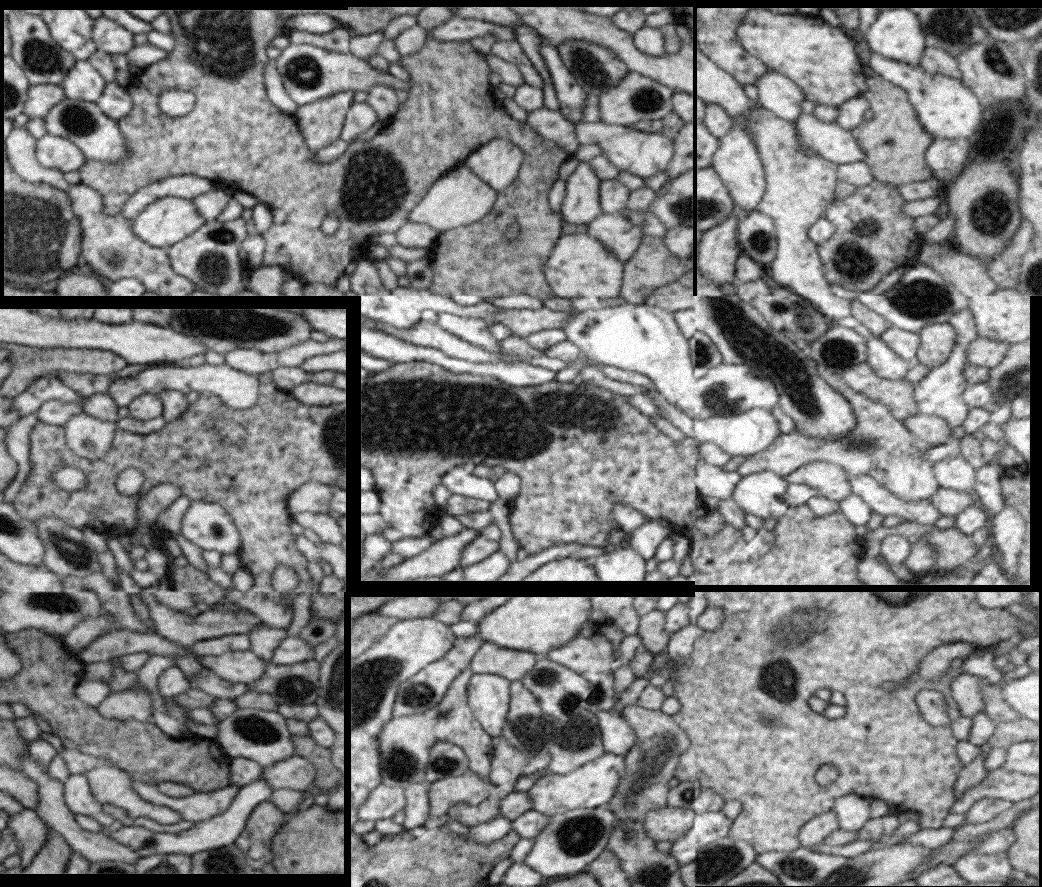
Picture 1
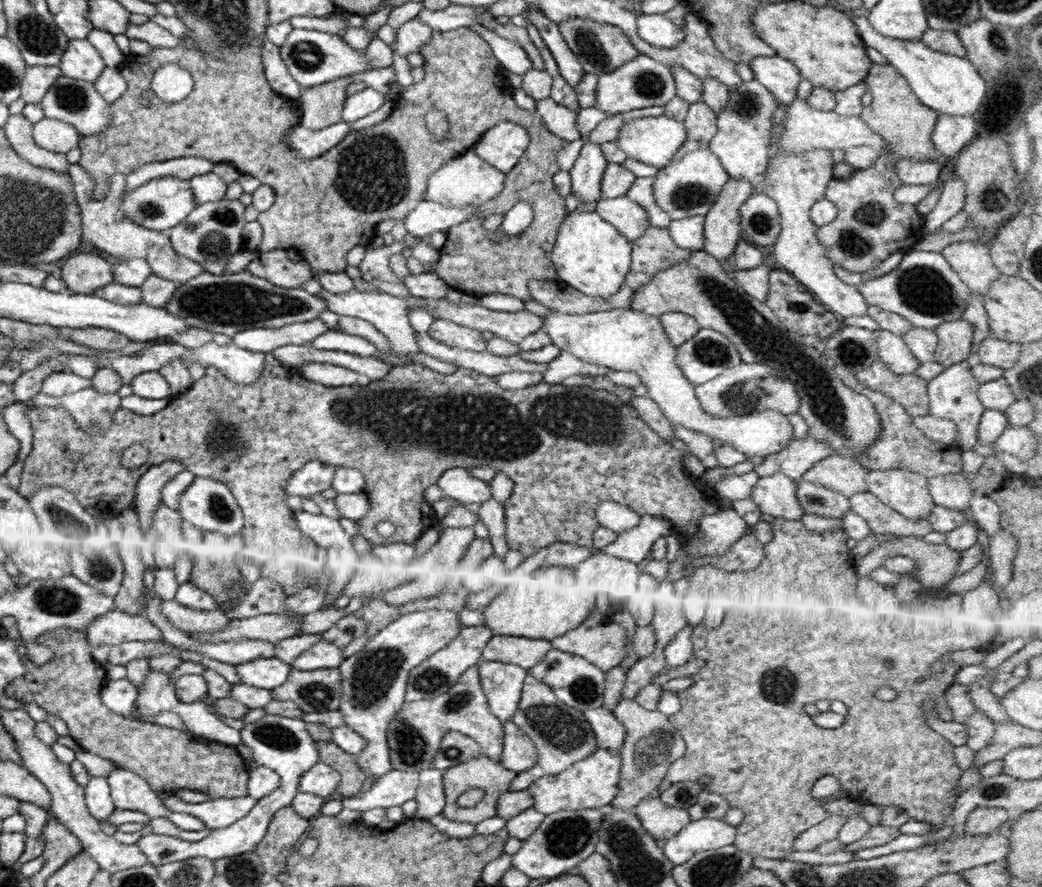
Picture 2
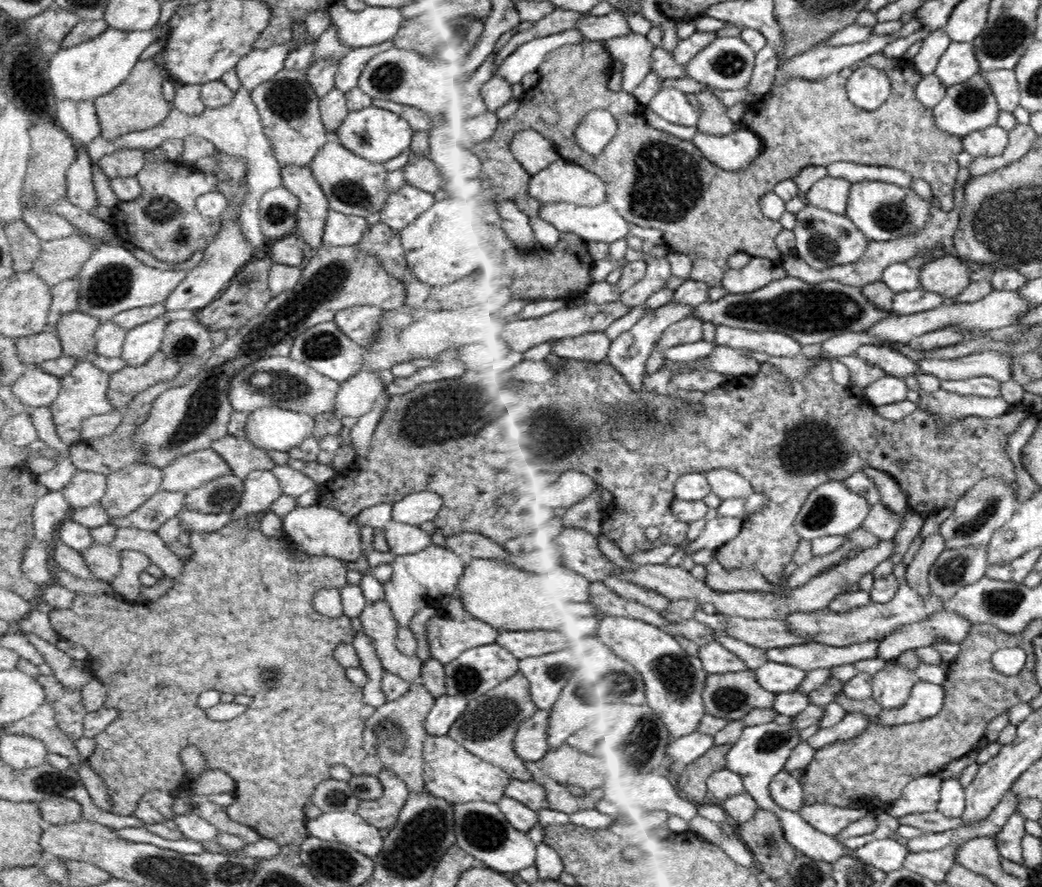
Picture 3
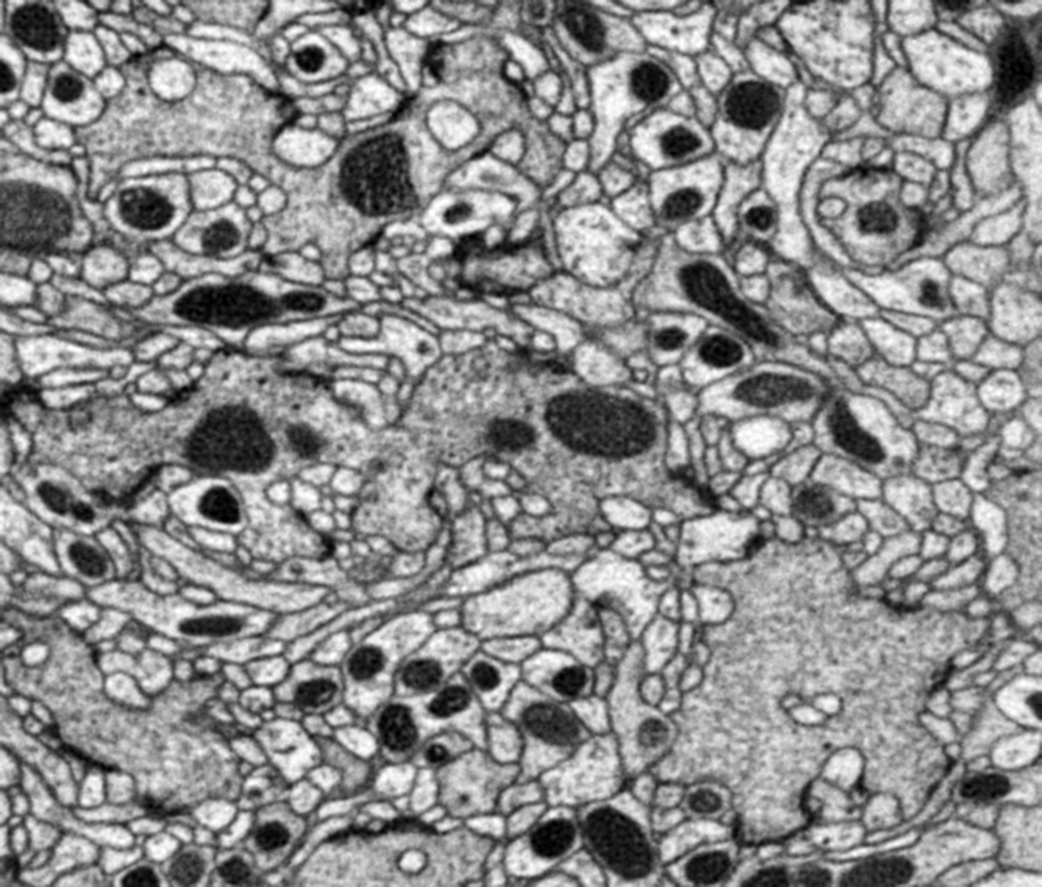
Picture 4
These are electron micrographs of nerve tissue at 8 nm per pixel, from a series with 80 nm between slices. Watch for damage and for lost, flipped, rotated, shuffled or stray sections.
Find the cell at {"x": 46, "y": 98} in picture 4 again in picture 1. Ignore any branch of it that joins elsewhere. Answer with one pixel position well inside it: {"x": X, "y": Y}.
{"x": 80, "y": 122}

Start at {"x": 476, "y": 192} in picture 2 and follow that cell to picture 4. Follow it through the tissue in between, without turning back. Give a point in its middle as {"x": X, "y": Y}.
{"x": 486, "y": 172}

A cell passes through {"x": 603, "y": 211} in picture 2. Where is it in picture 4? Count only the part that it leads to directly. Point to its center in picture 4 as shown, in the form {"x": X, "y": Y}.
{"x": 633, "y": 207}

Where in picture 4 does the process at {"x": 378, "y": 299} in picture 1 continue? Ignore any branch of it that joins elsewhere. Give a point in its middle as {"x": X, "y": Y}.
{"x": 416, "y": 349}

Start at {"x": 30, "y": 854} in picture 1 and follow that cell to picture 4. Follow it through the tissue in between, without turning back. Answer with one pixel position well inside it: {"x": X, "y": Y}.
{"x": 72, "y": 851}

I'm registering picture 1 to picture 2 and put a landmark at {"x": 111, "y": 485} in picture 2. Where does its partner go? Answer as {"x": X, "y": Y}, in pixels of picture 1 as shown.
{"x": 105, "y": 504}

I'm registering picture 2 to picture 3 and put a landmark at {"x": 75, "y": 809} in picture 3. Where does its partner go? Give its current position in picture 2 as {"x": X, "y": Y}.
{"x": 970, "y": 815}

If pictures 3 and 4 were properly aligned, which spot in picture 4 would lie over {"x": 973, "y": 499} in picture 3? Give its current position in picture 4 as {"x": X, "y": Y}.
{"x": 70, "y": 493}

